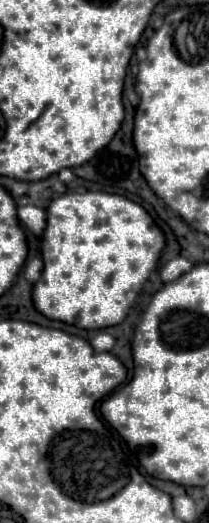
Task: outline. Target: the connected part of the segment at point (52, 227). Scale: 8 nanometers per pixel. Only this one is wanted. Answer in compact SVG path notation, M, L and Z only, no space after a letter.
M103 191L61 195L47 207L45 267L33 287L35 307L49 319L81 329L117 325L157 267L163 247L165 233L139 203Z

